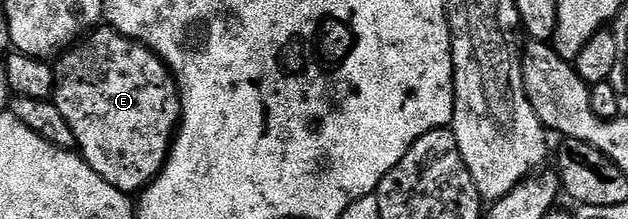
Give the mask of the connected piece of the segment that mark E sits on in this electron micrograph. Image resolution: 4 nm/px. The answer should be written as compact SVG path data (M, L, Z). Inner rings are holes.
M109 28L95 29L89 36L83 37L77 44L69 47L57 59L54 66L54 93L52 100L56 104L56 108L60 108L60 113L63 114L64 120L68 120L68 128L72 128L72 132L76 136L76 140L78 141L77 149L81 153L82 159L97 174L104 176L104 180L108 180L108 184L112 184L112 188L120 188L125 194L131 196L145 190L153 182L154 178L157 177L159 172L162 171L167 158L170 156L170 147L174 141L178 124L182 121L182 97L178 95L178 83L174 81L174 75L159 60L158 55L148 49L143 42L133 42L132 39L125 38L119 30Z

